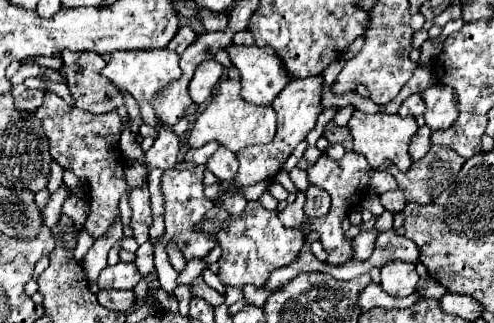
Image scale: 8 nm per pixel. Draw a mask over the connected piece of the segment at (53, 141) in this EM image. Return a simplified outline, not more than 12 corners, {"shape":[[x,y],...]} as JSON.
{"shape":[[45,92],[33,112],[51,156],[87,188],[83,224],[109,232],[131,194],[121,118]]}

